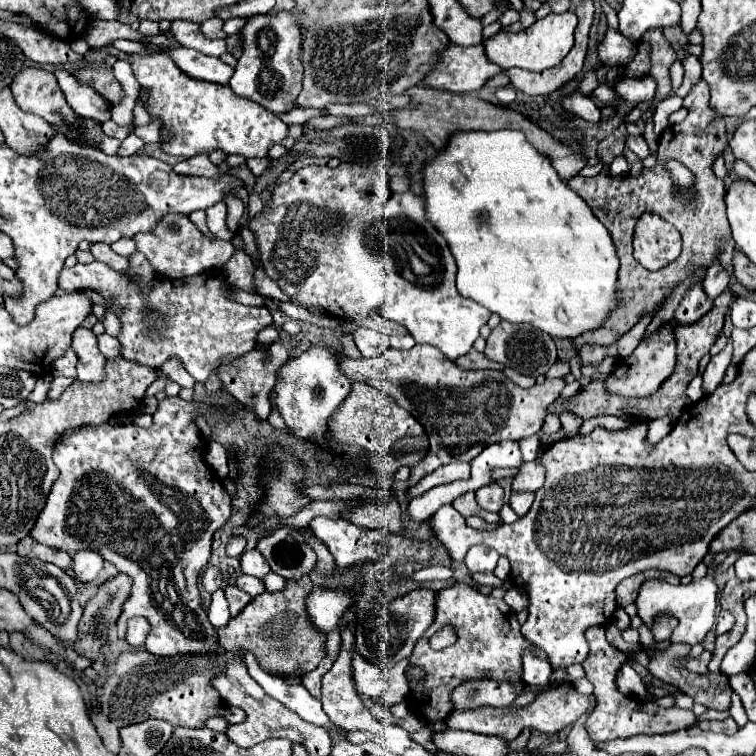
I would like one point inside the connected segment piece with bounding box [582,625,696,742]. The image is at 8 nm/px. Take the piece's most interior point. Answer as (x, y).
(628, 717)

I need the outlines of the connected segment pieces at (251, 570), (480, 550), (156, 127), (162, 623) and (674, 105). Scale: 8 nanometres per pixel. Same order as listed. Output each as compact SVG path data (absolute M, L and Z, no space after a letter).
M250 549L250 551L242 553L242 557L240 557L240 569L242 569L242 573L258 577L258 579L262 579L264 575L270 573L268 563L264 561L264 555L258 549Z
M474 545L470 547L470 551L466 553L466 567L470 573L478 573L478 571L494 571L496 563L498 563L498 553L490 547L484 545Z
M155 119L149 125L137 127L134 132L144 141L144 143L156 143L160 138L160 127L160 121Z
M178 395L176 397L164 397L158 405L158 411L154 413L154 425L144 429L138 425L88 425L88 427L80 427L74 429L70 433L66 433L54 447L54 463L60 469L58 479L52 485L52 491L46 499L46 507L40 513L34 529L32 529L32 537L48 547L66 551L66 553L76 553L78 549L90 549L90 551L98 551L106 561L114 563L118 573L124 573L128 577L132 577L132 593L128 597L128 601L122 605L122 615L140 615L146 617L150 623L150 633L146 637L144 647L154 653L154 655L178 655L178 653L204 653L204 651L220 651L222 647L218 645L216 639L216 631L208 621L208 615L204 613L204 609L200 609L200 593L198 593L198 575L202 571L202 567L208 563L210 555L212 555L212 537L214 533L230 519L232 507L230 507L230 497L226 495L226 491L222 489L222 483L218 483L216 475L190 475L194 471L204 469L204 461L198 461L198 453L196 453L196 415L204 415L208 413L208 407L204 403L198 401L184 401Z
M670 95L666 99L662 99L660 103L656 103L654 109L654 131L660 135L666 127L668 127L668 115L678 111L682 107L682 99L676 95Z

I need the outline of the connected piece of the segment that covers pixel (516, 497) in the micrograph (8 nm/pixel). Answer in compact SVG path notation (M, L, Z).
M512 491L512 495L510 495L510 507L514 509L514 513L518 517L524 517L528 513L532 501L534 501L534 493L528 493L528 491L522 491L522 493Z

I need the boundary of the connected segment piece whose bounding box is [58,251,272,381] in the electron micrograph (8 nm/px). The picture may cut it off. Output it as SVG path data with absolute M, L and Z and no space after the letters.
M134 253L130 257L130 271L138 273L146 285L152 285L150 293L140 293L126 275L116 273L114 269L110 269L106 263L86 263L86 265L74 265L70 269L62 269L60 277L58 277L58 289L64 291L74 291L74 289L84 289L84 287L92 287L96 289L112 307L114 313L122 319L122 333L118 335L118 341L122 343L122 357L144 363L152 369L158 369L166 359L170 357L178 357L186 371L196 379L196 381L206 381L208 375L222 363L228 363L248 351L252 351L256 347L256 335L260 333L260 329L268 327L272 323L272 315L266 307L246 307L240 303L234 303L230 299L226 299L224 295L224 275L220 271L216 271L216 275L212 271L208 273L200 273L194 277L186 277L186 279L156 279L156 269L148 263L148 259L142 253Z

